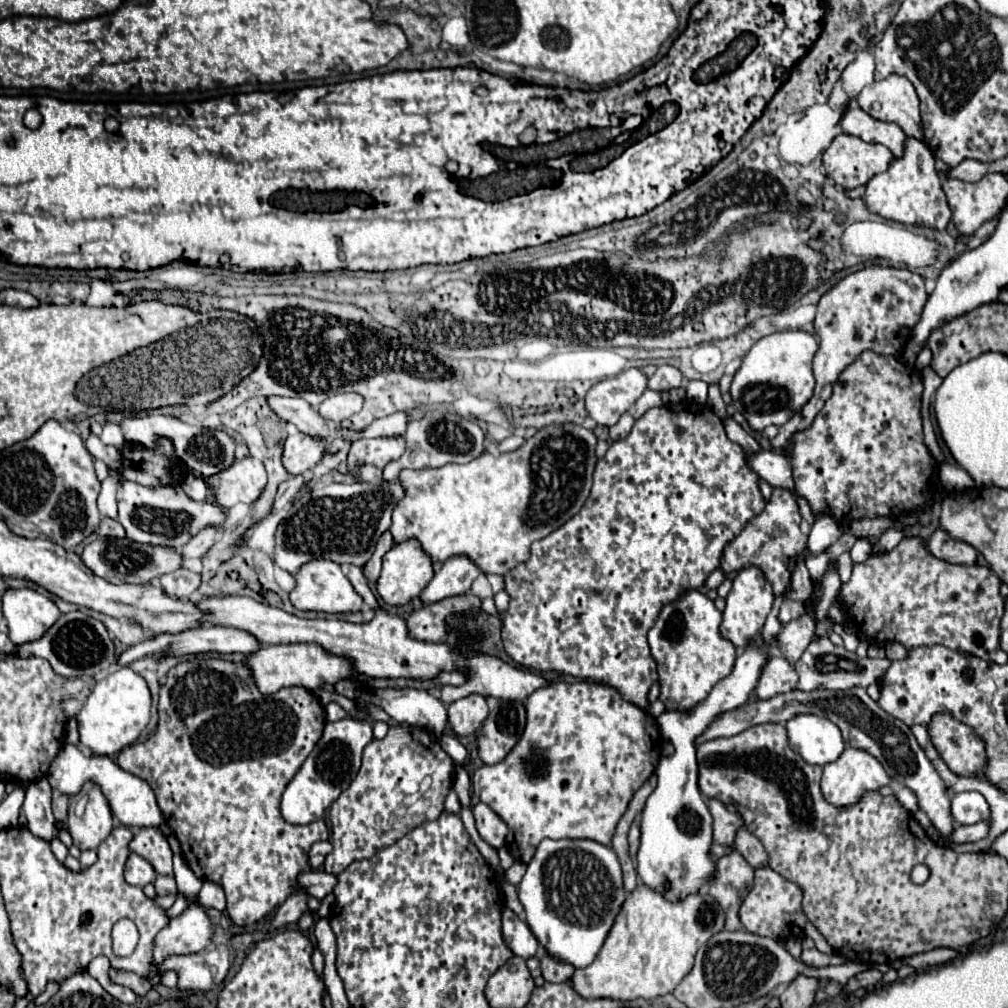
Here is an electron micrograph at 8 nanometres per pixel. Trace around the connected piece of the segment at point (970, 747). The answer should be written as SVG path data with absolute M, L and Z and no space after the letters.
M936 713L926 731L930 743L954 775L984 779L986 747L972 727L956 721L950 713Z

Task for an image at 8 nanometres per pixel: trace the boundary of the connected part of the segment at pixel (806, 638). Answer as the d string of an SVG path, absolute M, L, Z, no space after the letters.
M808 611L806 615L786 623L782 627L782 647L780 651L790 657L790 659L800 659L800 655L804 653L804 649L798 647L806 647L810 643L810 637L814 635L814 615Z

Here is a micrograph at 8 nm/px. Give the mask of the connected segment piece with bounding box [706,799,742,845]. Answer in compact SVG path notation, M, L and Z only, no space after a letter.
M708 799L706 805L708 805L710 815L714 819L714 823L712 823L714 843L732 845L736 829L742 825L742 817L738 817L736 813L730 813L718 799Z

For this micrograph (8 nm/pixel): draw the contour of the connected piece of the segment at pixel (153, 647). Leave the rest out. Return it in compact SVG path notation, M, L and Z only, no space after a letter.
M208 625L208 627L196 627L194 631L184 631L182 635L158 635L150 641L142 641L130 649L126 649L120 657L120 665L130 665L132 661L158 653L158 655L192 655L192 653L206 653L206 651L216 651L216 653L242 653L242 655L252 655L260 649L260 641L242 629L236 627L222 627L222 625Z

